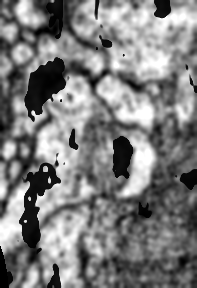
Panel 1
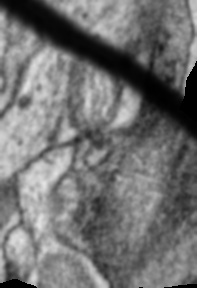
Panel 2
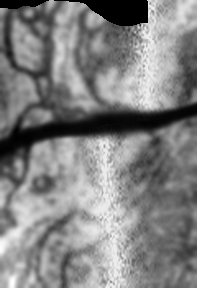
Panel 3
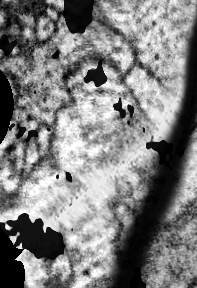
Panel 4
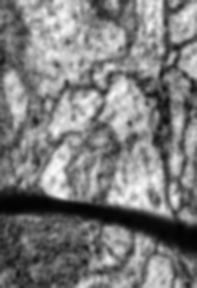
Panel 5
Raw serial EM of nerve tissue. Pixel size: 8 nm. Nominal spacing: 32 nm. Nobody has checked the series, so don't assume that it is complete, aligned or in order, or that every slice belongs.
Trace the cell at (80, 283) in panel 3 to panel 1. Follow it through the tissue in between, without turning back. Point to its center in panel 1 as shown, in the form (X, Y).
(94, 251)

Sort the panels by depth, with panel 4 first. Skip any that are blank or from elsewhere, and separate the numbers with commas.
4, 1, 2, 5, 3

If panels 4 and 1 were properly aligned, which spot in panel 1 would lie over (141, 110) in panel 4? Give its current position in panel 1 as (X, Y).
(113, 120)

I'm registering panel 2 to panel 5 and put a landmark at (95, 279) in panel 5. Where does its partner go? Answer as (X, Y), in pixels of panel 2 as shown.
(74, 255)

